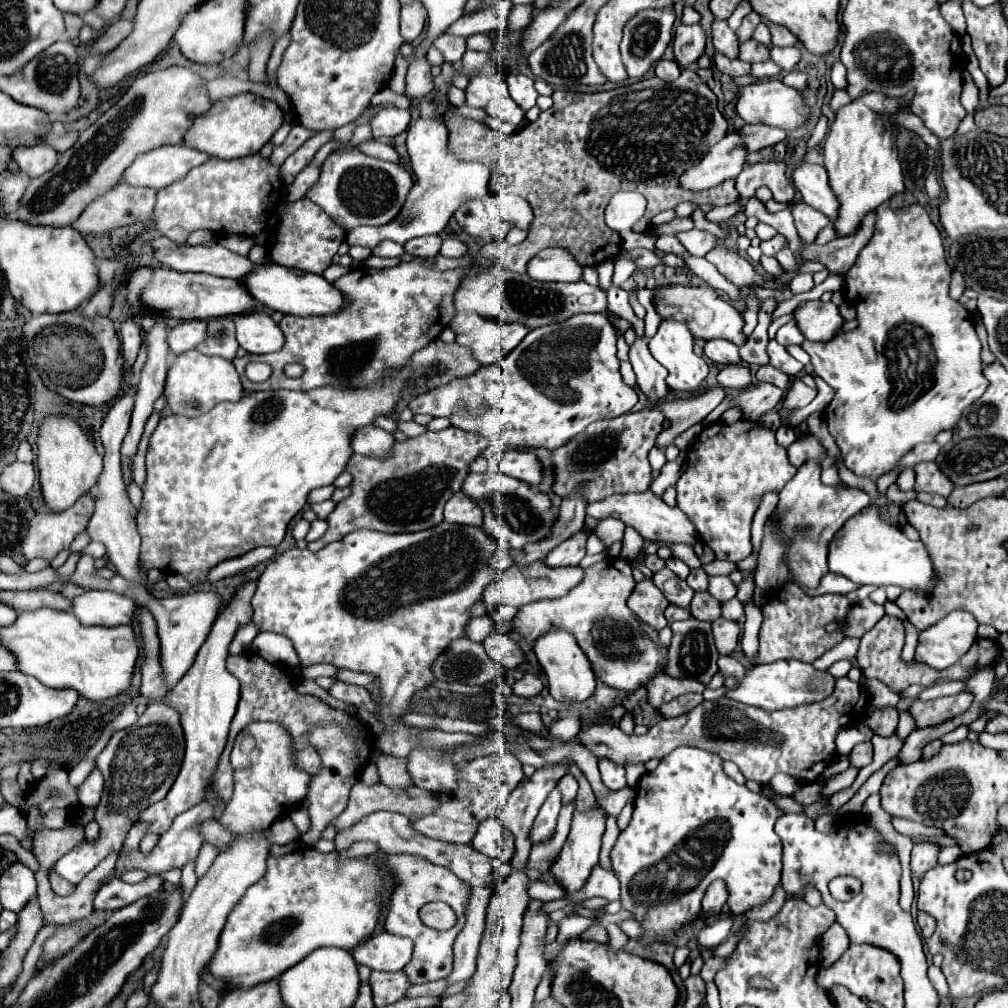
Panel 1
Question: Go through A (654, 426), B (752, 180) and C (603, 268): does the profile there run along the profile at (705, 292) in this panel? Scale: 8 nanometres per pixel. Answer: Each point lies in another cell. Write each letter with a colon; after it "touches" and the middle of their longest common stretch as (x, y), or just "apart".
A: apart
B: apart
C: apart

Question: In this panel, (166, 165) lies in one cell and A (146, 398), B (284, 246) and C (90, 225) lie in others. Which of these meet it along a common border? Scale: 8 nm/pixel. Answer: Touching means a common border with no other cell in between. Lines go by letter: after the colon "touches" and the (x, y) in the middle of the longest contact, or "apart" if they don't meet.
A: apart
B: apart
C: touches (138, 186)

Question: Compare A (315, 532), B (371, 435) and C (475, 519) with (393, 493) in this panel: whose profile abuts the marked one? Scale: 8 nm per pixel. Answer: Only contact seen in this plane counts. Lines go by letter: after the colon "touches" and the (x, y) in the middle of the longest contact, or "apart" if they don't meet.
A: touches (323, 534)
B: touches (374, 457)
C: touches (445, 503)

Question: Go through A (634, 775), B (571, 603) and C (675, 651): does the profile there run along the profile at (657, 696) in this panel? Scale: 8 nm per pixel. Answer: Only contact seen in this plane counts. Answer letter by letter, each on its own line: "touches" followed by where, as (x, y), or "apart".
A: apart
B: touches (650, 679)
C: touches (683, 677)

